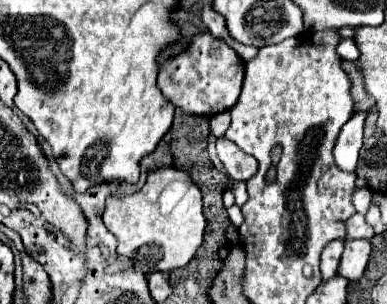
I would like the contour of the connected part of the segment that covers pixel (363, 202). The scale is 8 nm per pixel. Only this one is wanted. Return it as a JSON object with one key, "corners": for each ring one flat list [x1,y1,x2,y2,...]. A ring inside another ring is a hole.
{"corners":[[357,189,353,193,353,205,355,205,357,213,365,215,367,209,369,209,369,205,371,205,371,193,367,189]]}

